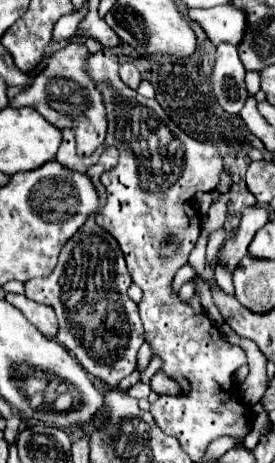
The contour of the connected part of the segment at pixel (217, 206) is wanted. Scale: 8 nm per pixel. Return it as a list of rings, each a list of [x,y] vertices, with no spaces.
[[[219,194],[215,198],[215,202],[209,208],[209,216],[207,216],[207,234],[215,232],[217,228],[221,228],[225,224],[227,218],[227,206],[229,206],[229,194]]]

